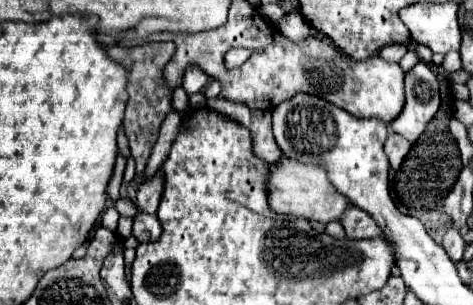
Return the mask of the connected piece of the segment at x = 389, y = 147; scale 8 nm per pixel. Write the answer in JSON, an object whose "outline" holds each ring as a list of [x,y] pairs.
{"outline":[[[397,133],[389,135],[389,139],[387,139],[387,143],[385,143],[385,153],[387,153],[389,163],[391,163],[391,167],[393,167],[395,171],[399,171],[399,167],[401,167],[405,155],[409,153],[409,149],[411,149],[411,143],[409,143],[405,137],[401,137],[401,135],[397,135]]]}

